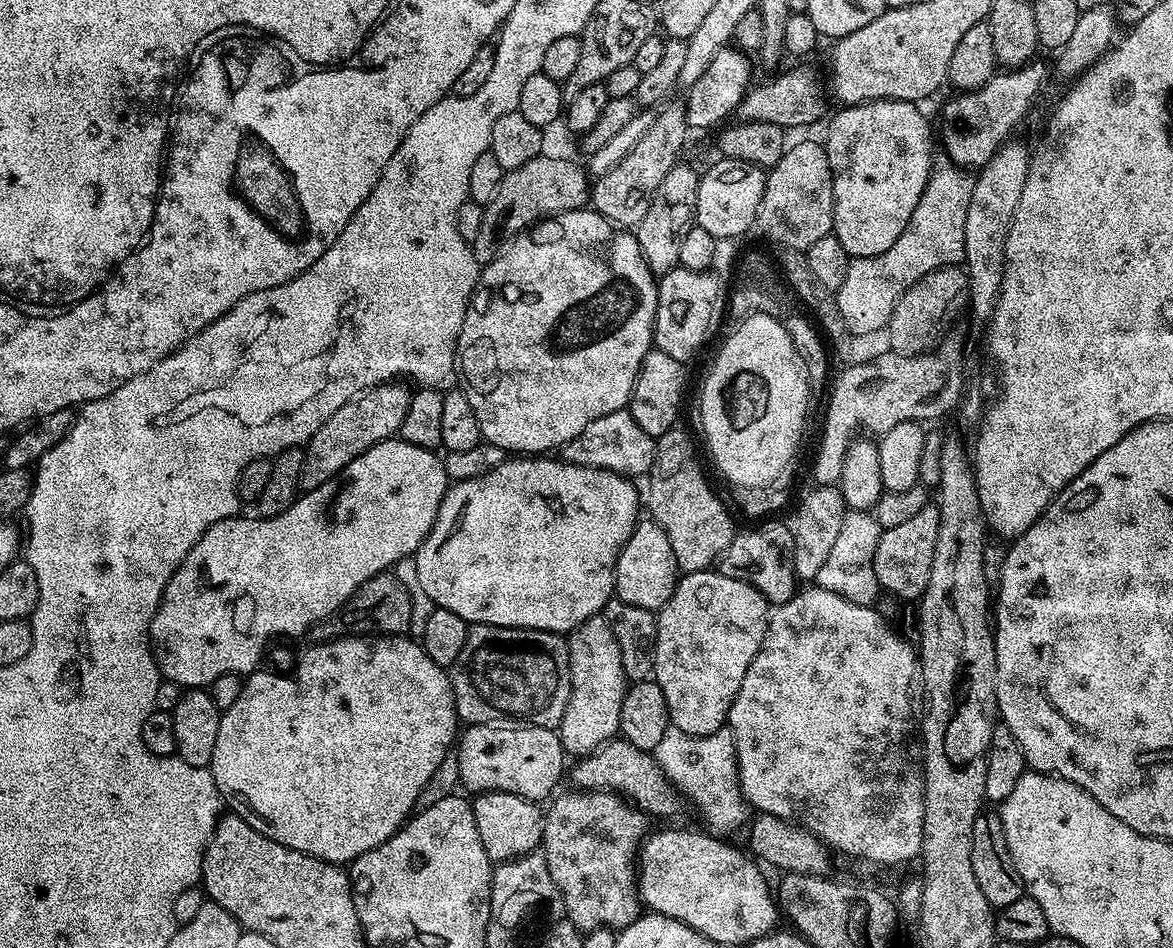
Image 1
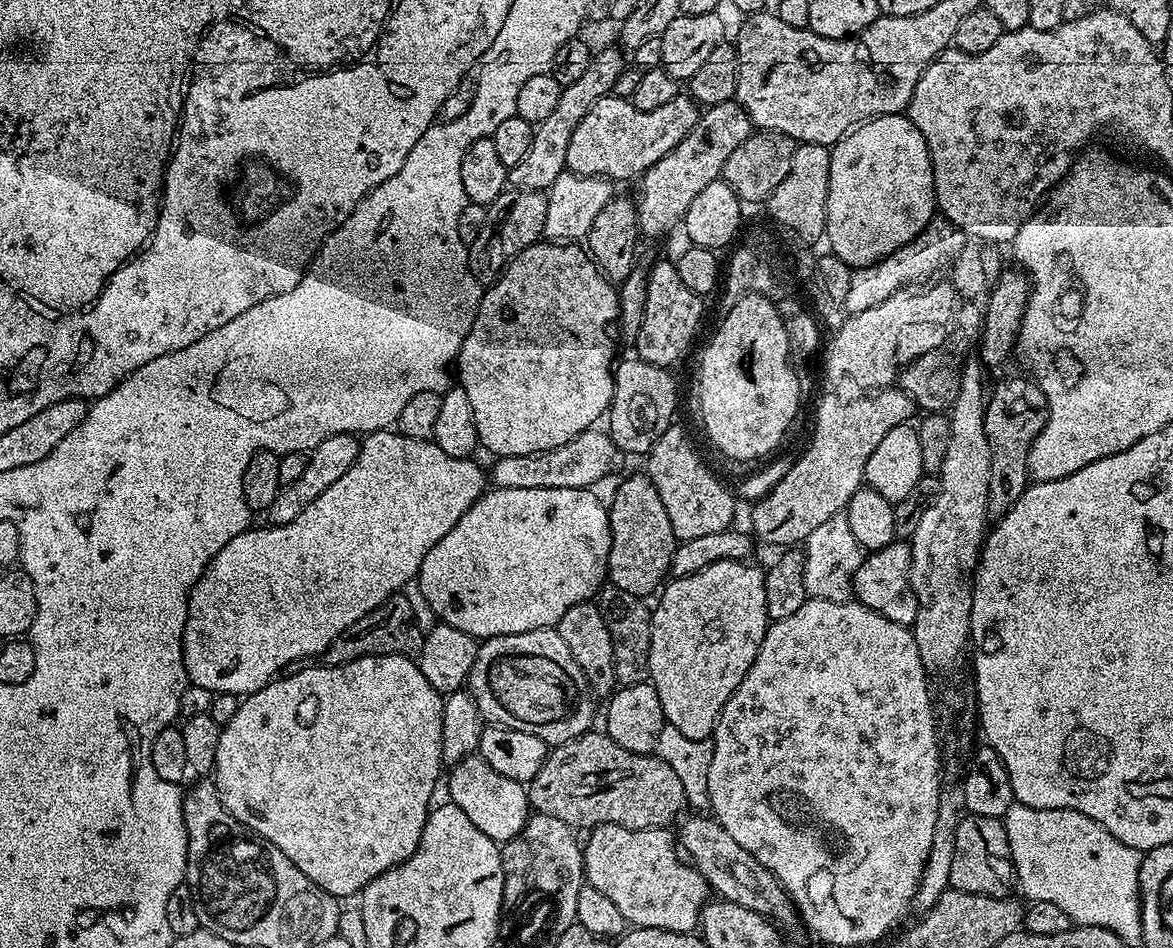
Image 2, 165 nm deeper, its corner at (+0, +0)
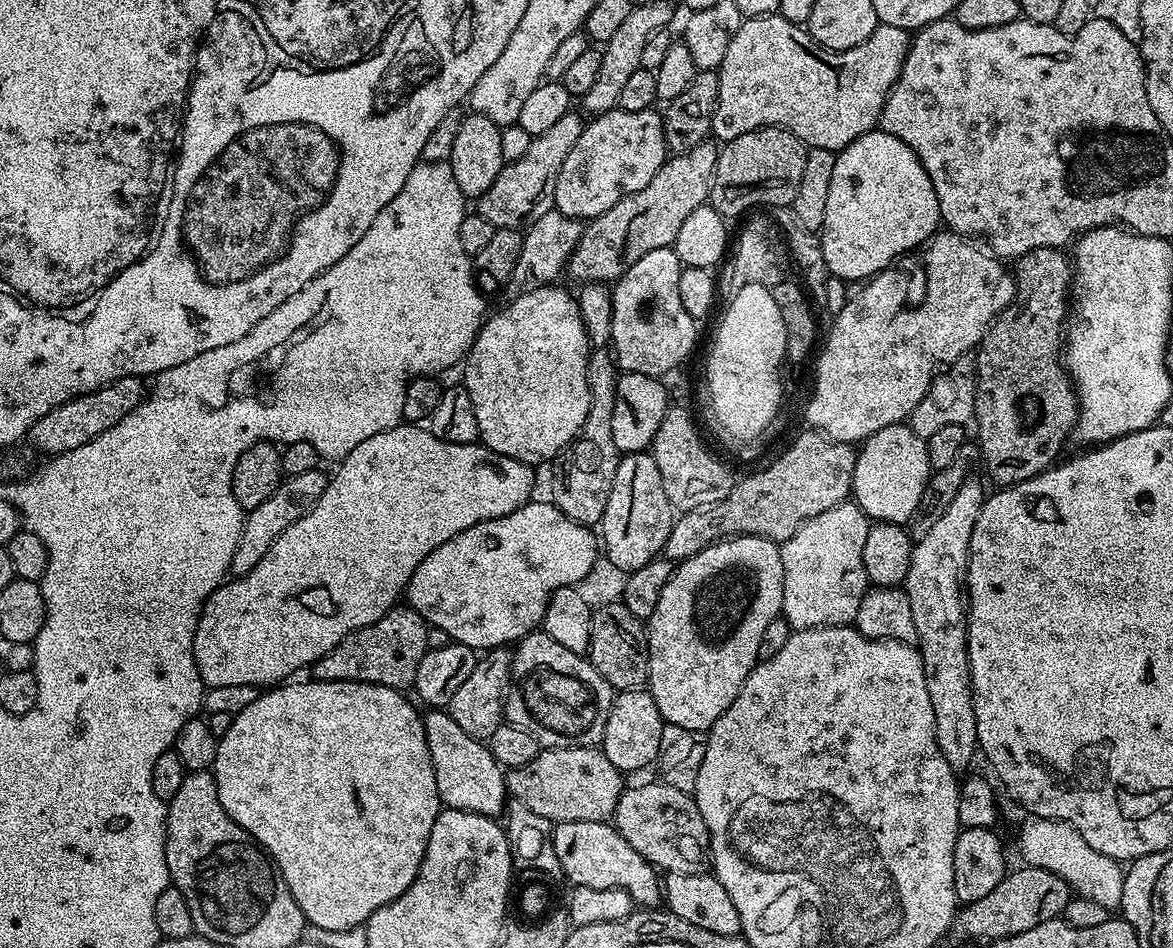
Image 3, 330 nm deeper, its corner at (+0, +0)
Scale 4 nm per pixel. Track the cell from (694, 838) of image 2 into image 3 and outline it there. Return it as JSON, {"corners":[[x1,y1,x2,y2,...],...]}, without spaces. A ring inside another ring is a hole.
{"corners":[[663,782,656,784,640,784,637,788,625,787,624,793,618,798,618,806,614,813,614,827,620,831,622,838,646,858,653,868,661,873,667,874,677,872,678,874,698,874,708,872,710,868,710,849,708,846,708,831,706,822,698,810,695,799,689,793,678,790,674,786]]}

